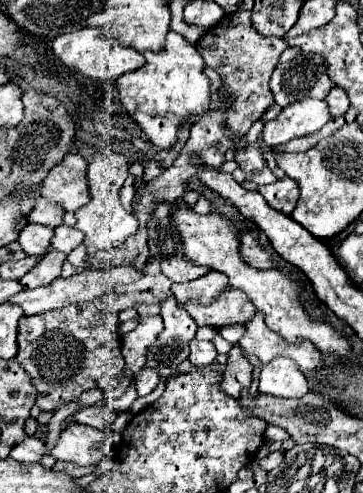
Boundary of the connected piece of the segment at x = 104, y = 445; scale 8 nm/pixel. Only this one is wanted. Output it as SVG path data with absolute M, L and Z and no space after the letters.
M70 423L62 431L56 447L50 451L54 459L70 461L80 467L98 465L104 459L104 455L110 453L112 453L112 443L100 429L78 423Z

